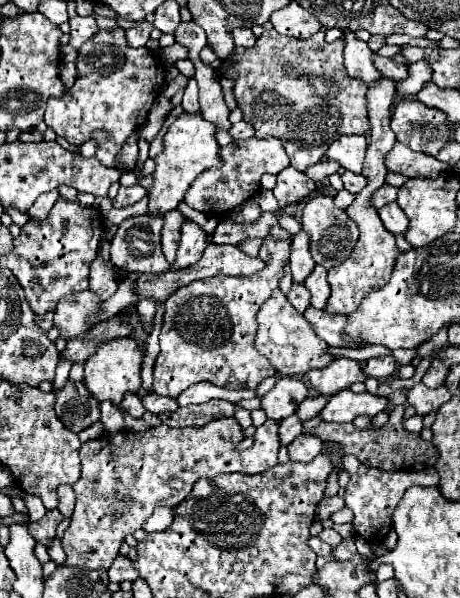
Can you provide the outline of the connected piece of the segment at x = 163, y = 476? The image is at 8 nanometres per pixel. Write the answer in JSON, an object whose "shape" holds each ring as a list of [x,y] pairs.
{"shape":[[[235,417],[217,419],[203,427],[185,427],[175,429],[169,425],[159,425],[155,429],[147,429],[141,433],[135,431],[117,431],[117,433],[103,433],[97,439],[91,439],[81,445],[81,477],[77,483],[73,483],[73,491],[77,495],[75,511],[69,521],[69,527],[65,529],[63,537],[63,549],[67,553],[65,565],[75,567],[87,567],[87,569],[107,569],[115,555],[119,553],[121,543],[125,541],[125,535],[135,533],[141,529],[141,525],[147,521],[147,517],[153,513],[155,507],[167,505],[177,507],[189,493],[197,479],[201,477],[217,477],[223,473],[263,473],[277,465],[277,451],[279,451],[279,423],[267,421],[265,427],[259,427],[255,433],[253,447],[245,451],[237,451],[237,445],[245,439],[243,427],[237,423]]]}

